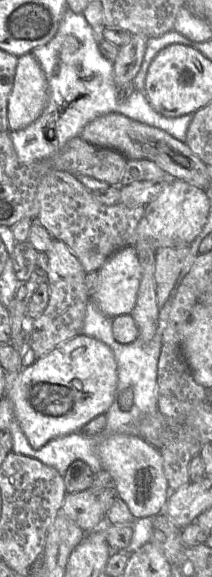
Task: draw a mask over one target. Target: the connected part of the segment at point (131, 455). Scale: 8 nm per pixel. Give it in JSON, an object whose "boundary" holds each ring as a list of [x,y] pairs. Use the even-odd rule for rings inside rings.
{"boundary":[[[113,433],[100,443],[98,454],[102,468],[113,477],[118,496],[127,504],[135,519],[153,517],[163,512],[170,490],[163,471],[163,458],[156,447],[137,435]]]}

